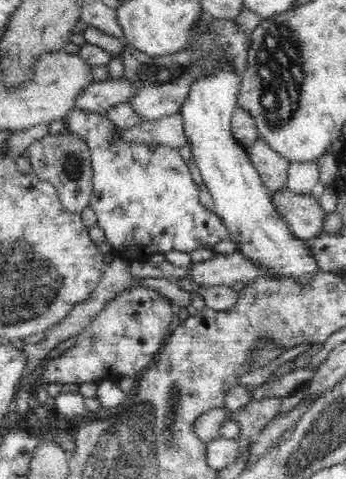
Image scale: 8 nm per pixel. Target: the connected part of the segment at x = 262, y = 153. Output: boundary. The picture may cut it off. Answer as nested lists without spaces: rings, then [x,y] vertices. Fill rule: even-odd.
[[[262,138],[249,146],[246,152],[270,194],[288,189],[287,170],[289,170],[291,162],[273,151]]]

